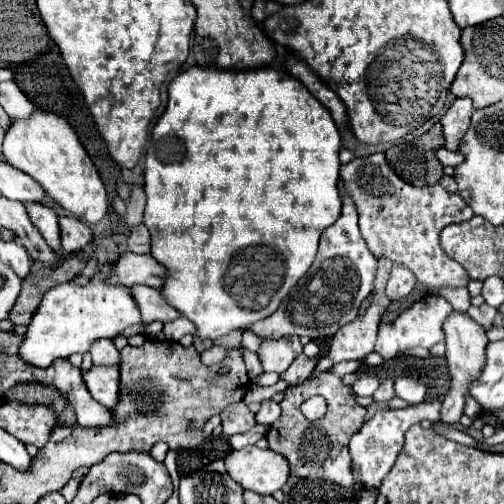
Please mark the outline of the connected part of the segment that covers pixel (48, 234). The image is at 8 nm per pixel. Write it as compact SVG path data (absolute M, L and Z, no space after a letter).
M24 203L30 221L34 223L34 227L42 233L42 237L48 241L48 245L52 249L60 251L60 229L58 229L58 215L52 207L44 205L44 203Z

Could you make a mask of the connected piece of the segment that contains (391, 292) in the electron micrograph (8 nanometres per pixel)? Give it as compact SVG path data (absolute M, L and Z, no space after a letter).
M394 265L386 285L386 295L390 297L390 301L404 299L406 295L410 295L414 285L416 285L416 277L412 277L412 271L404 265Z

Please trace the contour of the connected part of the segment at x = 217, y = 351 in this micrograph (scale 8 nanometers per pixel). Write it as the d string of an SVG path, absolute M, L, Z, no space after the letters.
M212 345L210 349L206 349L206 351L202 353L202 363L204 363L204 365L212 365L212 363L222 361L226 355L228 355L228 347Z

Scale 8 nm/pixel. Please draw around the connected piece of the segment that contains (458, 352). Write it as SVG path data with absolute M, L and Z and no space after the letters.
M454 311L446 321L444 321L444 331L446 331L446 361L450 369L450 391L442 403L442 421L444 423L458 423L462 413L464 413L464 401L468 395L468 387L472 381L476 381L482 373L482 367L486 363L486 345L488 345L488 335L480 323L470 319L466 313Z

